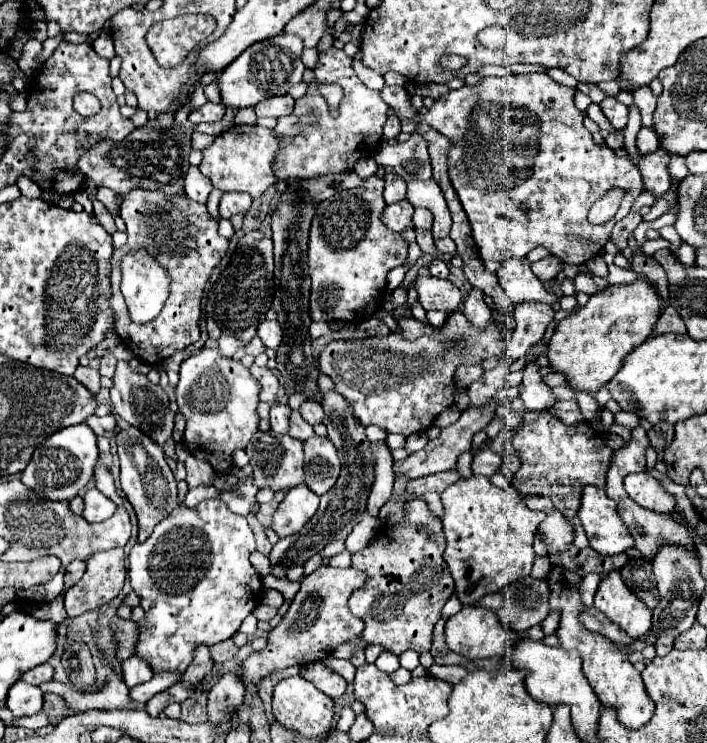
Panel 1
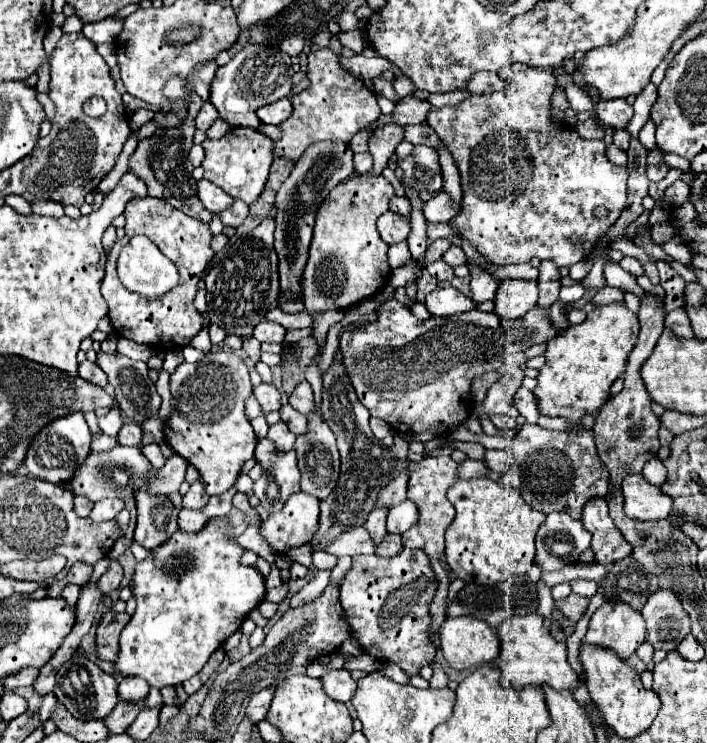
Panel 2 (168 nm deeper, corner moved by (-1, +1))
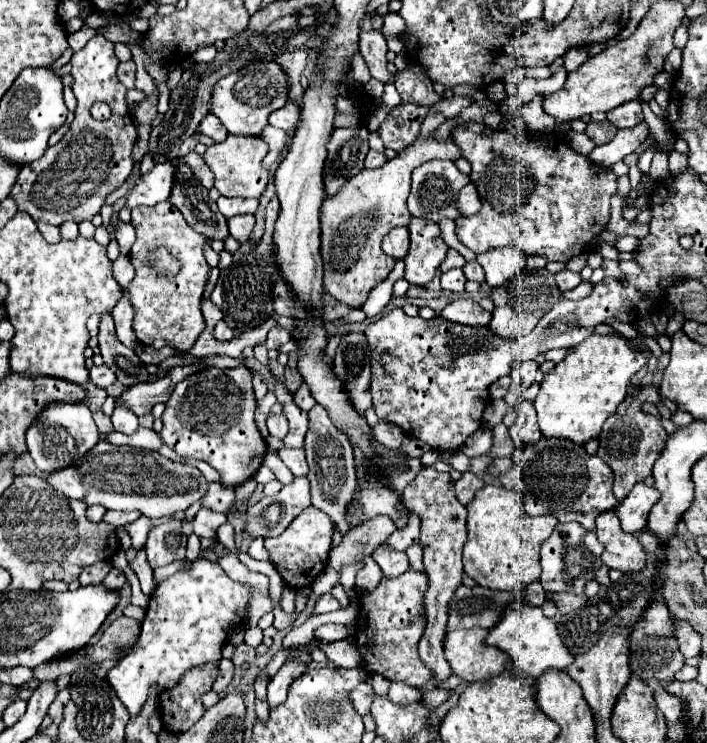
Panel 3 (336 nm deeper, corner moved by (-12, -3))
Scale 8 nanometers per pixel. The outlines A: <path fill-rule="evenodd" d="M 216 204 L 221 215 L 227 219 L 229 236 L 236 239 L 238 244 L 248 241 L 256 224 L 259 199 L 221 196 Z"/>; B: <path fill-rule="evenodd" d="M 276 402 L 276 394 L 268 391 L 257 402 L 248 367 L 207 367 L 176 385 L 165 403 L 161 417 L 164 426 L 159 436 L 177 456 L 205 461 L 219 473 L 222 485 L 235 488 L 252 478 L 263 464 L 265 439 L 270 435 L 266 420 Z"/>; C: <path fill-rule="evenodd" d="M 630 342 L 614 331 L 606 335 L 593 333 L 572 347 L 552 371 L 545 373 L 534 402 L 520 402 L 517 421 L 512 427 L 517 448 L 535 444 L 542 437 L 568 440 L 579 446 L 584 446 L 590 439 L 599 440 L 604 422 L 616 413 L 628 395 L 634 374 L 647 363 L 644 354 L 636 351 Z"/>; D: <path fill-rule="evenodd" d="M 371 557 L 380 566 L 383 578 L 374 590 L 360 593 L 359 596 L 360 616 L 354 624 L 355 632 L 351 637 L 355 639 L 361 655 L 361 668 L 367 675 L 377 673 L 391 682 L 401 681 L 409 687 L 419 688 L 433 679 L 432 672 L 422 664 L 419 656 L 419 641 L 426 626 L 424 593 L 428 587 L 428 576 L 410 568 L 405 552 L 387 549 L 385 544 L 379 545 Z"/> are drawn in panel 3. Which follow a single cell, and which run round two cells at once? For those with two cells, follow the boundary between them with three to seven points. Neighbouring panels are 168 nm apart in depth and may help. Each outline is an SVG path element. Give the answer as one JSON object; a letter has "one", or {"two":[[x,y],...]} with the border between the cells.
{"A":{"two":[[254,214],[236,214],[227,219]]},"B":{"two":[[257,402],[253,410],[253,420],[259,434],[264,439]]},"C":{"two":[[533,402],[537,426],[542,436]]},"D":{"two":[[410,568],[397,577],[383,578]]}}

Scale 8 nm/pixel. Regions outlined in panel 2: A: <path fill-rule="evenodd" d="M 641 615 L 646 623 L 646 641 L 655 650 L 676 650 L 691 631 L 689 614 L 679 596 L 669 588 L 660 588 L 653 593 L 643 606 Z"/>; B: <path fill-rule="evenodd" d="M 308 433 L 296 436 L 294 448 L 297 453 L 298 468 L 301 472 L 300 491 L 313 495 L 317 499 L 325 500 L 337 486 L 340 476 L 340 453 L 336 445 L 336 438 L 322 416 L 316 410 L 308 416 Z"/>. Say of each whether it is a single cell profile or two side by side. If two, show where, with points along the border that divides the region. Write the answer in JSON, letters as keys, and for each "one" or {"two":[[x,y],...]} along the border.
{"A":"one","B":"one"}

